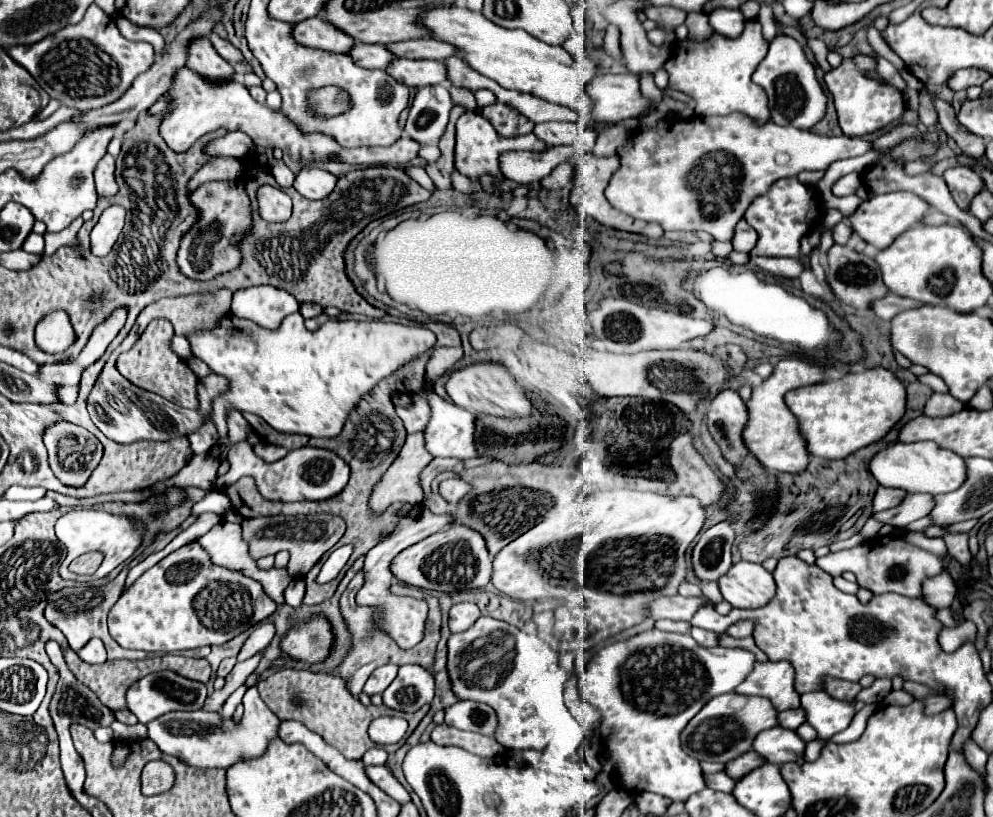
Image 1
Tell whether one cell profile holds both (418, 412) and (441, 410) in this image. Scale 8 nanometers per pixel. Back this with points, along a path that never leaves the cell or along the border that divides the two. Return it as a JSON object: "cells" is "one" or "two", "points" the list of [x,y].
{"cells":"two","points":[[423,432],[426,429],[426,426],[429,424],[431,416],[431,408],[428,403],[427,393],[431,389],[433,389]]}

